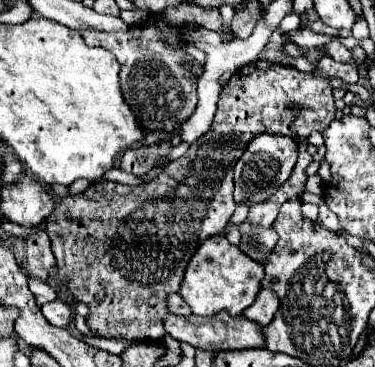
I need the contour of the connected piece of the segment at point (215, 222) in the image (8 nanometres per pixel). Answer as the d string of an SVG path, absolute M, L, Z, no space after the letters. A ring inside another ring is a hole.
M323 58L319 60L317 68L313 72L301 72L293 66L283 66L283 64L275 64L275 62L267 62L267 60L257 60L257 62L251 62L243 68L239 68L231 80L227 82L227 86L221 90L221 96L219 96L219 102L217 102L217 112L215 112L215 120L209 128L209 132L205 132L197 142L191 144L189 152L173 162L169 162L163 172L153 178L151 182L147 184L141 184L141 186L123 186L121 184L121 196L117 198L89 198L85 194L79 194L79 196L65 196L65 198L57 198L57 204L55 204L55 220L59 226L47 226L47 234L51 238L51 248L53 248L53 254L57 258L57 276L59 280L71 290L71 294L79 300L79 302L85 302L91 310L91 316L87 318L87 324L99 332L101 338L151 338L151 340L161 340L165 336L165 330L163 330L163 318L169 314L167 306L165 306L165 298L171 294L171 292L177 292L179 286L181 286L181 280L183 280L183 274L185 274L185 266L189 264L191 260L191 254L197 250L197 246L207 238L207 236L213 236L213 234L221 234L225 230L225 224L229 222L229 218L233 216L233 210L235 210L235 200L231 198L233 194L233 166L235 162L239 160L239 156L243 154L243 150L247 148L249 140L257 134L257 132L279 132L279 134L285 134L285 136L303 136L307 138L313 130L327 130L327 126L331 124L331 120L335 118L335 110L333 108L333 96L331 96L331 80L333 78L343 78L347 82L357 82L359 80L357 67L353 64L345 64L341 62L335 62L333 58ZM295 102L299 106L299 114L293 114L293 112L287 112L287 104Z

